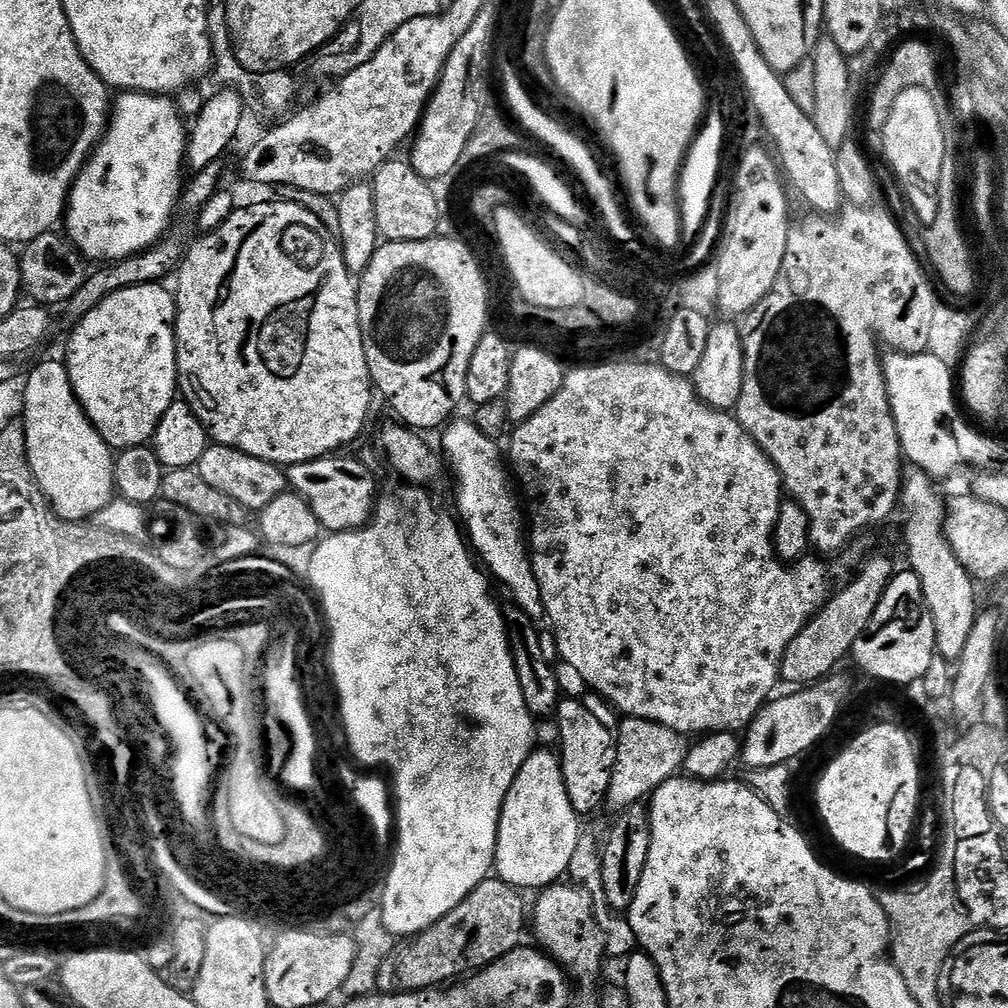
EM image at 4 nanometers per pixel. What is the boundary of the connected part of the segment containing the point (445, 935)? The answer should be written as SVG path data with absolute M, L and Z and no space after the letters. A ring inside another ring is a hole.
M489 878L474 886L474 890L470 890L470 894L466 894L466 898L462 898L462 902L454 906L454 910L450 910L450 914L438 918L434 926L411 937L405 943L408 945L399 949L394 960L396 976L400 979L399 987L404 990L440 988L457 978L467 978L479 972L480 969L498 962L515 948L521 947L523 940L520 939L523 938L524 932L526 936L526 904L524 908L524 900L520 896L523 896L521 889L514 888L499 878Z

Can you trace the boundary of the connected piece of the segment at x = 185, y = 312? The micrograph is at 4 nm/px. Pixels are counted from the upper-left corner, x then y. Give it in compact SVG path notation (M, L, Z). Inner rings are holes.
M268 200L265 204L248 204L245 208L233 207L217 228L205 231L201 240L193 239L187 245L184 260L175 273L176 288L176 379L179 395L194 410L194 414L208 431L215 443L242 450L254 458L262 458L271 464L287 466L311 460L331 457L339 448L347 446L360 436L368 411L372 408L374 385L370 378L370 366L366 362L366 350L362 342L362 326L358 314L358 284L354 273L346 266L339 250L325 250L318 266L303 268L282 252L281 236L290 226L304 224L319 229L320 220L304 204L292 200Z

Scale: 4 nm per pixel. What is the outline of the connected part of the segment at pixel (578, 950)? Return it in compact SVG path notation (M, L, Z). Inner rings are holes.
M557 882L548 885L547 888L539 889L536 905L530 908L530 932L536 935L535 943L547 955L551 956L565 973L573 981L581 980L582 983L588 984L600 972L600 963L606 960L604 950L604 935L598 926L598 922L594 918L594 906L590 902L590 898L586 894L586 890L582 890L575 882Z

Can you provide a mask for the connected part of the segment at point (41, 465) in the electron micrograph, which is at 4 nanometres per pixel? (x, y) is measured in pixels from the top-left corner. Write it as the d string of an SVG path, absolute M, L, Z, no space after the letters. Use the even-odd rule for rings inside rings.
M48 360L33 371L29 371L26 386L25 406L22 421L25 428L26 450L29 456L29 466L33 470L35 483L44 491L49 500L51 511L62 520L73 522L88 522L92 515L102 510L114 497L116 483L114 482L113 449L96 433L95 426L88 421L84 407L76 401L72 383L68 377L68 369L63 363Z

